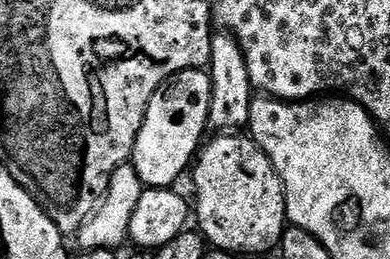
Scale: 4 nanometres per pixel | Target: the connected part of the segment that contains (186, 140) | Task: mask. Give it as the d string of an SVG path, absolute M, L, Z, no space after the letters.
M186 69L172 75L160 89L156 89L153 99L149 99L145 119L133 137L133 164L144 186L165 189L174 186L174 181L186 169L188 172L204 144L203 132L209 129L210 110L210 72Z

